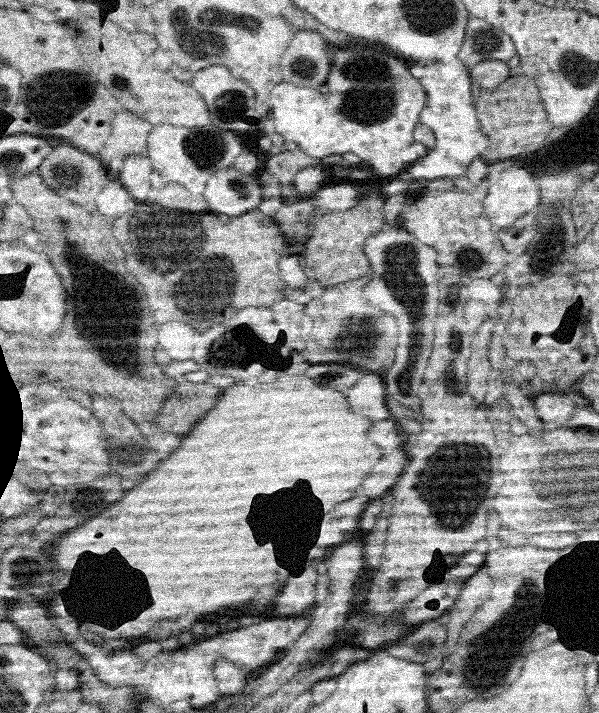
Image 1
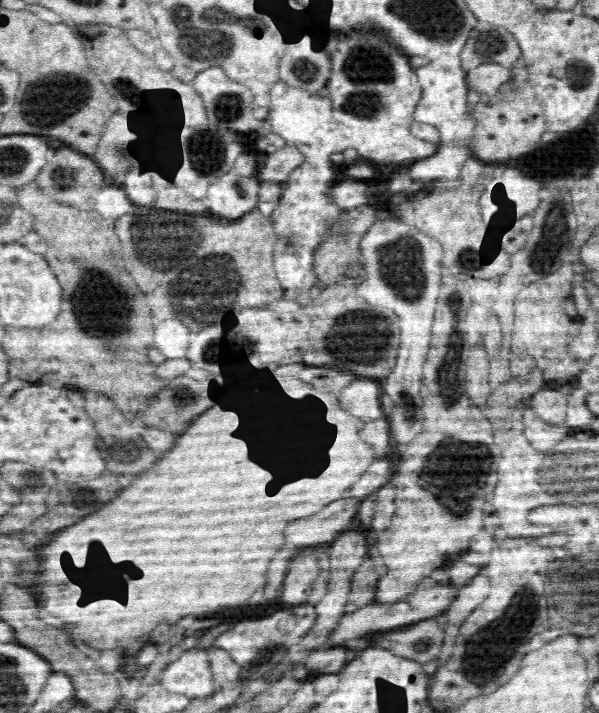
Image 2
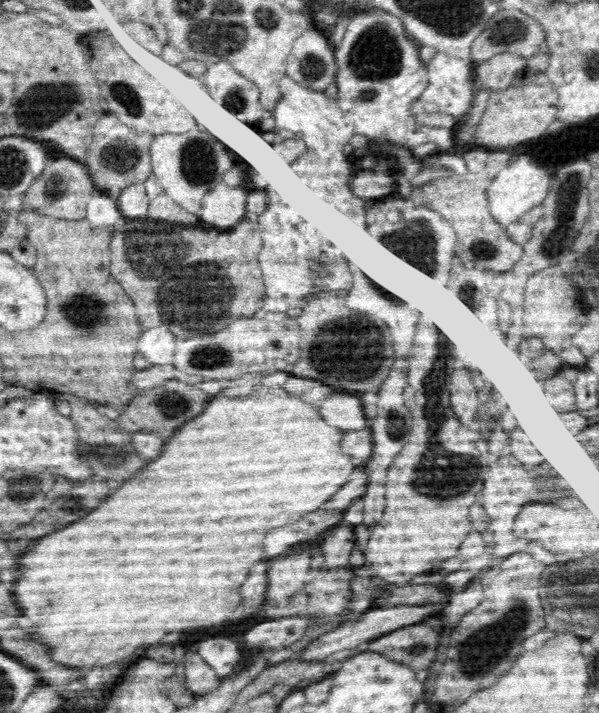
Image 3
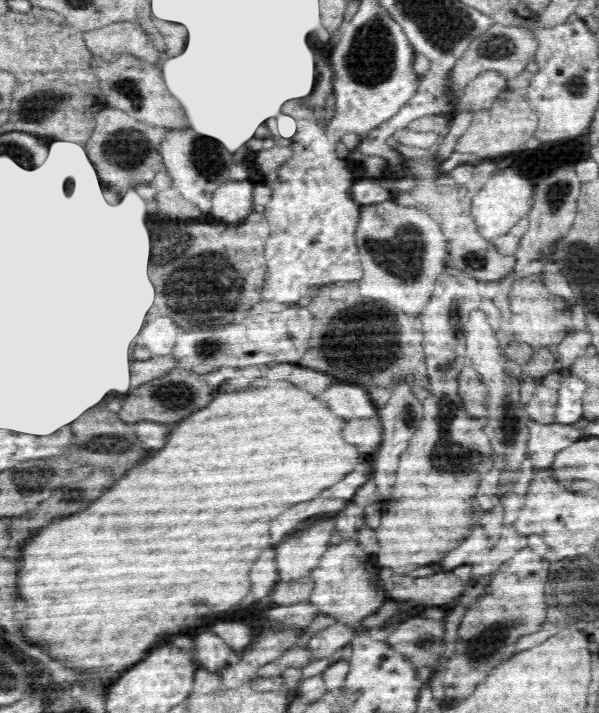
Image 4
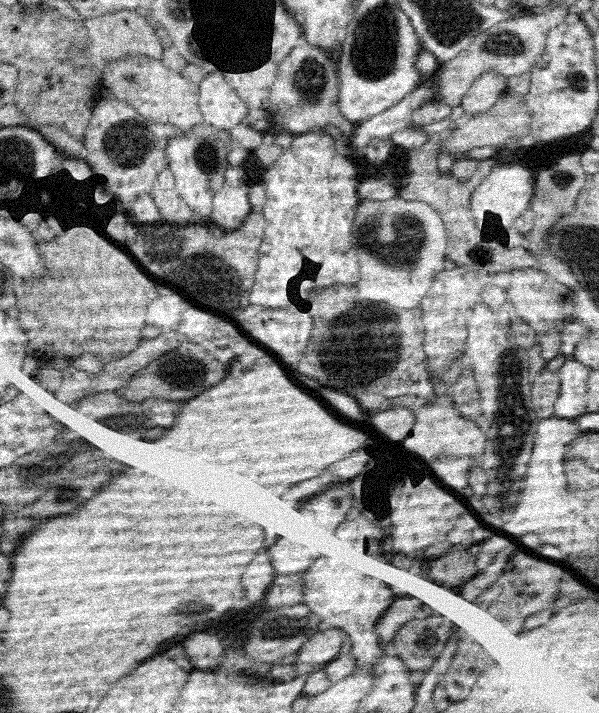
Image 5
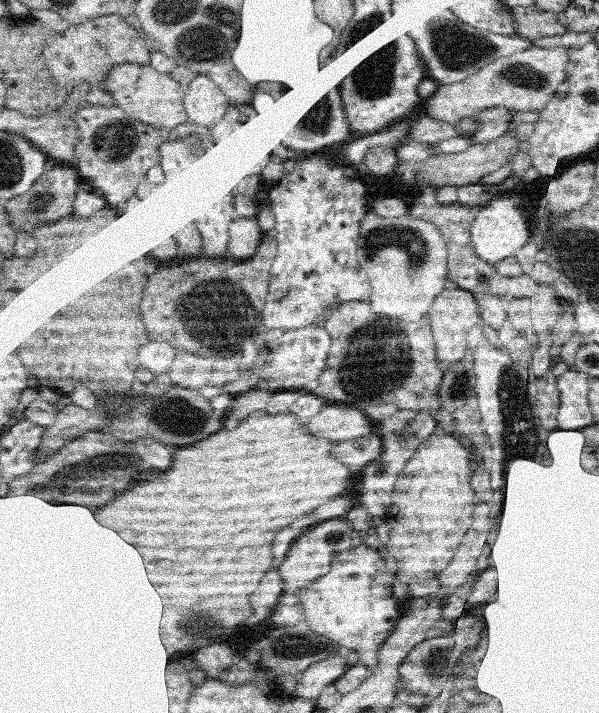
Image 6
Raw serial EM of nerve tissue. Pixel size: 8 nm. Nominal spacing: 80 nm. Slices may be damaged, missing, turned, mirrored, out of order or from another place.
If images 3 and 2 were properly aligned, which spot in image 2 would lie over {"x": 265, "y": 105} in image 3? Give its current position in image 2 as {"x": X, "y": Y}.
{"x": 257, "y": 113}

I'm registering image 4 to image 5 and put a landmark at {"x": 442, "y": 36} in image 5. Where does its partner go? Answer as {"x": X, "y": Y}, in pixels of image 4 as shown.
{"x": 439, "y": 42}

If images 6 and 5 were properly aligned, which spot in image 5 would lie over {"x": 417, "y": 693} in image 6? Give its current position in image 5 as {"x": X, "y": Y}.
{"x": 408, "y": 672}

